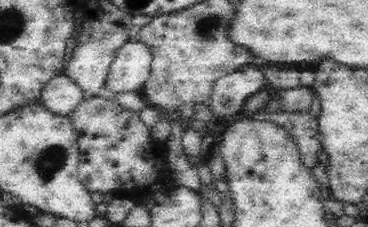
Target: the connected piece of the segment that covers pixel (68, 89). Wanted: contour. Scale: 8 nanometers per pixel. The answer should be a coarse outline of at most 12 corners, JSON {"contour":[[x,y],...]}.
{"contour":[[59,72],[42,85],[36,103],[68,116],[83,97]]}

